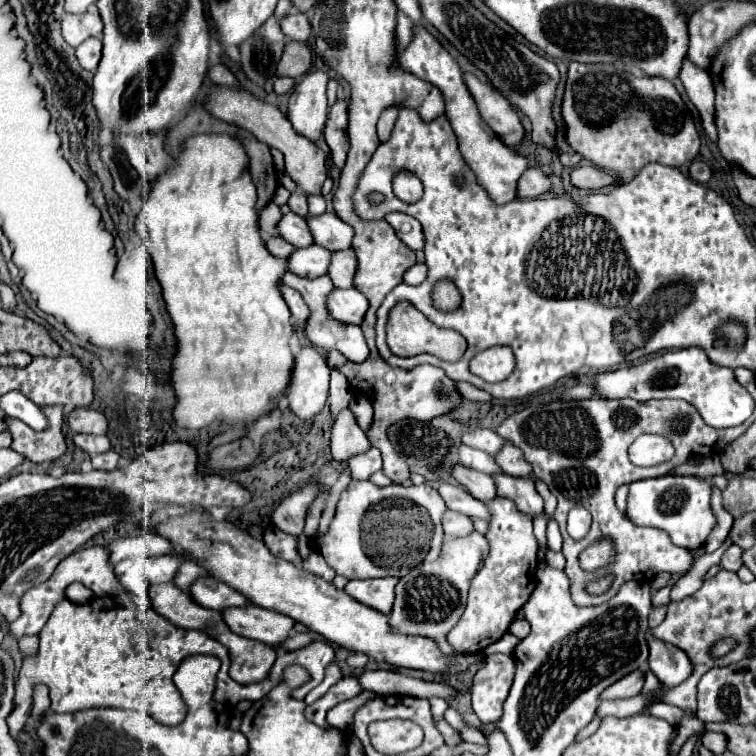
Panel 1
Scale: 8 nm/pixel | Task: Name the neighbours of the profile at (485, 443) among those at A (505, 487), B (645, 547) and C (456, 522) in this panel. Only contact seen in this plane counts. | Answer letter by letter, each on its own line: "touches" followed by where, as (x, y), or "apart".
A: apart
B: touches (499, 435)
C: apart

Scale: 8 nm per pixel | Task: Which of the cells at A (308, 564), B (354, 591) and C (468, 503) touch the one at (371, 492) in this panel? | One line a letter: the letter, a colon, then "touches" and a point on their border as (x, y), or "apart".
A: touches (325, 561)
B: touches (375, 577)
C: touches (441, 497)

